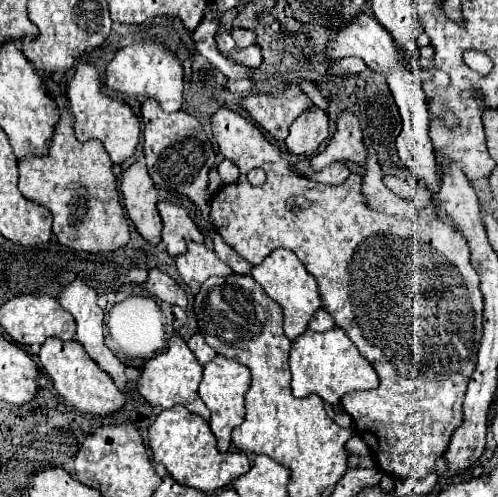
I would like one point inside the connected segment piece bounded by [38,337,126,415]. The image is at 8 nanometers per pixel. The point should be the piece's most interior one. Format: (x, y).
(86, 386)

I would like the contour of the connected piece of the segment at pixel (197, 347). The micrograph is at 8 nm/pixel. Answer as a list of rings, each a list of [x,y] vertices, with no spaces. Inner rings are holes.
[[[202,333],[192,335],[192,337],[188,339],[188,347],[192,349],[192,353],[196,355],[196,359],[198,359],[198,363],[200,363],[200,365],[206,365],[206,363],[208,363],[208,361],[212,361],[212,359],[214,359],[214,355],[216,355],[216,351],[214,351],[212,347],[208,347],[208,345],[206,345],[206,341],[204,341],[204,335],[202,335]]]

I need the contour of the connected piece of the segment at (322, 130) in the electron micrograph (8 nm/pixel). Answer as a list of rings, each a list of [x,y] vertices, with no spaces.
[[[310,105],[308,111],[304,111],[292,125],[290,135],[286,137],[286,147],[290,153],[314,153],[318,145],[328,135],[328,119],[326,113]]]

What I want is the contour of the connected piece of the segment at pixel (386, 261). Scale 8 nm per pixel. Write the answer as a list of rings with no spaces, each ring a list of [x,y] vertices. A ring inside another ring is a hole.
[[[220,107],[214,115],[212,115],[212,133],[214,139],[218,141],[220,153],[230,159],[232,163],[238,165],[240,169],[240,177],[236,183],[232,185],[222,185],[210,199],[210,221],[214,225],[214,231],[224,239],[224,243],[228,243],[238,255],[242,255],[244,259],[248,259],[252,265],[258,265],[260,261],[264,261],[264,257],[268,253],[272,253],[278,247],[284,249],[292,249],[298,259],[302,259],[302,263],[306,265],[306,269],[316,277],[318,285],[320,285],[320,293],[322,293],[322,301],[324,301],[324,309],[336,319],[336,325],[342,327],[348,337],[356,343],[356,347],[360,349],[360,353],[370,359],[370,363],[374,365],[374,369],[378,371],[380,377],[380,385],[376,389],[370,391],[350,391],[344,395],[344,399],[340,399],[344,411],[348,415],[354,417],[354,425],[356,425],[356,433],[362,435],[364,439],[368,437],[368,445],[372,449],[372,455],[378,461],[378,467],[382,471],[386,471],[392,477],[414,477],[414,479],[422,479],[426,477],[430,471],[434,471],[434,461],[438,455],[442,455],[448,447],[448,441],[452,437],[452,433],[462,425],[464,421],[464,409],[462,409],[462,401],[464,401],[464,391],[468,385],[468,379],[476,367],[476,351],[480,347],[480,339],[482,339],[482,293],[480,293],[480,277],[474,271],[472,263],[470,263],[470,247],[464,239],[464,235],[452,227],[452,223],[444,217],[438,215],[438,207],[434,207],[434,201],[426,203],[424,209],[420,209],[418,217],[414,219],[406,219],[406,217],[398,217],[398,215],[384,215],[378,213],[374,209],[370,209],[366,205],[366,197],[362,195],[362,175],[352,173],[344,183],[332,187],[332,185],[322,185],[318,181],[310,181],[306,177],[300,177],[292,167],[294,163],[290,161],[290,155],[278,145],[272,143],[264,137],[264,133],[258,129],[258,125],[250,119],[246,119],[244,115],[228,109],[228,107]],[[254,167],[262,167],[266,171],[266,183],[262,187],[254,187],[248,183],[246,173]]]

